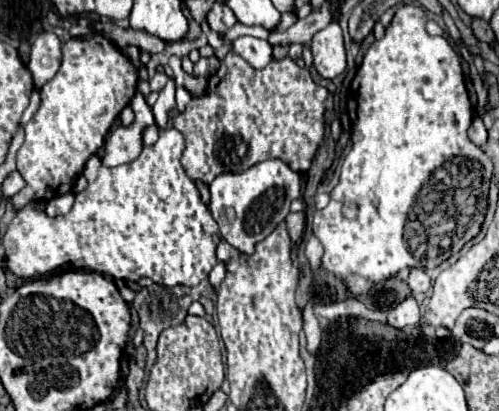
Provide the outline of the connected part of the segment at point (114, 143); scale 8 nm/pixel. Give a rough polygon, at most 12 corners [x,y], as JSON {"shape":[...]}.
{"shape":[[141,93],[130,103],[136,119],[110,131],[102,165],[132,163],[154,115]]}

